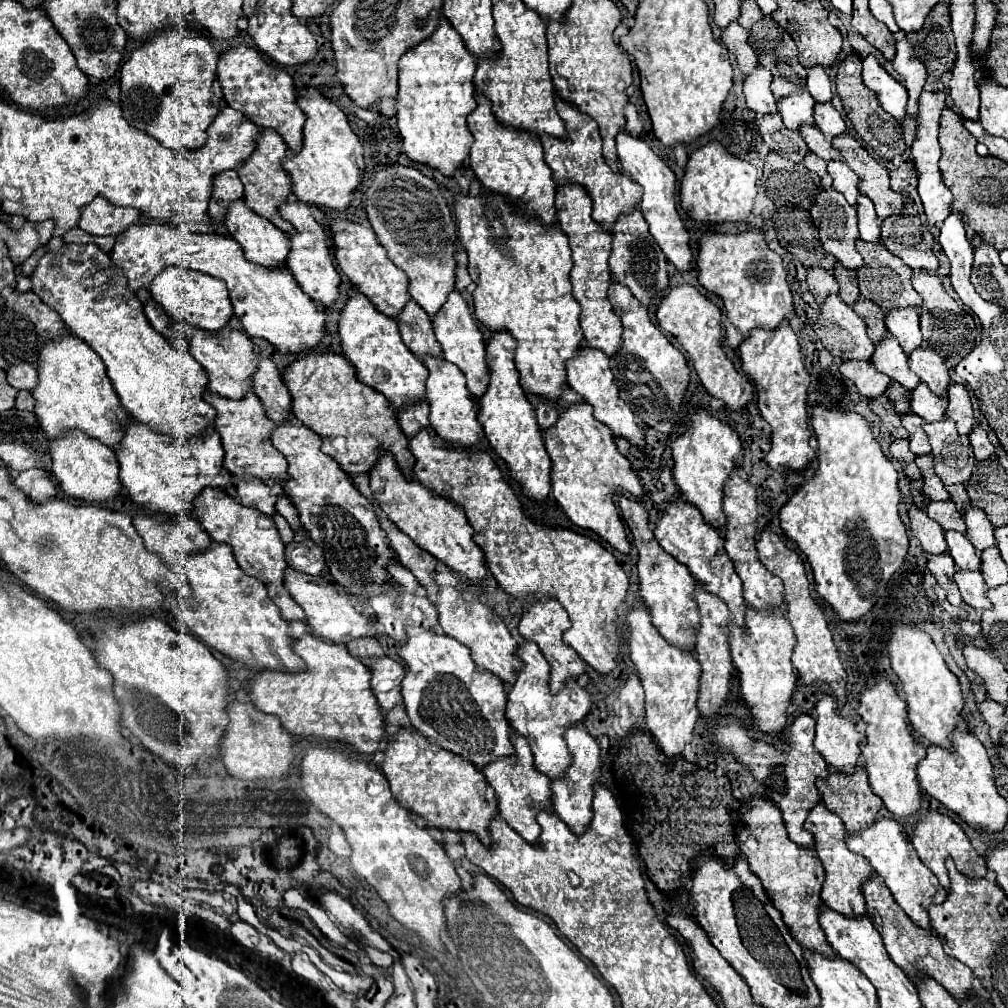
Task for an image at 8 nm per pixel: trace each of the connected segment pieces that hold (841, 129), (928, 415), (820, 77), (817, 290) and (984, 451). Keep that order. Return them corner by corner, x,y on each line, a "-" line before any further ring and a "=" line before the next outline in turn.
816,105
814,121
816,121
816,127
822,129
822,133
828,139
834,139
834,137
846,133
846,123
832,105
=
920,383
918,389
912,391
912,411
916,415
920,415
924,421
928,423
936,423
936,421
942,421
946,417
946,407
948,407
948,401
944,397
936,397
926,383
=
808,69
808,81
806,81
808,93
814,97
816,103
830,103
832,101
832,89
830,89
830,77
826,69
=
810,267
806,281
808,281
808,289
814,295
814,299
818,301
818,305
822,305
822,301
826,301
828,295
840,293
834,275
830,271
820,269
820,267
=
976,425
968,437
970,437
970,443
974,447
974,455
978,461
986,461
996,453
996,447
990,443
986,431
980,425

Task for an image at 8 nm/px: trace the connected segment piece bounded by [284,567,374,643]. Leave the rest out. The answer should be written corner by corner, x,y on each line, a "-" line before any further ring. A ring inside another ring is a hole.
286,567
286,575
284,575
284,587
292,593
292,599
304,609
306,613
306,625
310,627
312,633
334,641
334,643
348,643
354,637
364,637
364,635
372,635
374,629
368,621
366,615
358,613
350,601
348,595
340,589
336,589
334,583
326,581
320,575
306,575
302,571
296,571
292,567

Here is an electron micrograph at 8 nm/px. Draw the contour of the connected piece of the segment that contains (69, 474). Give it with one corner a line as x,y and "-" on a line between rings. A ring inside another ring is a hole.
70,429
68,433
62,433
60,437
50,439
48,449
52,457
52,473
66,495
84,499
88,503
100,503
120,493
120,487
122,487
118,479
120,467
118,467
114,449
106,447
98,439
86,437
84,431
80,433
80,429

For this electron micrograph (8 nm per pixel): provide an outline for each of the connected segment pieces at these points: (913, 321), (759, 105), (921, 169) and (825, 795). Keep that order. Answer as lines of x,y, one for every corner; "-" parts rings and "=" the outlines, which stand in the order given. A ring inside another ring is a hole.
906,307
900,311
898,309
888,311
886,313
886,327
898,339
898,343
906,355
910,355
914,349
918,349
922,345
918,309
=
758,67
752,75
744,81
744,95
748,107
758,115
770,115
776,113
776,99
770,91
772,85
772,73
764,67
=
922,91
920,95
920,109
918,109
918,133
916,141
912,143
912,161
918,171
918,193
924,205
924,213
928,219
928,225
940,225
948,215
950,215
950,203
952,203
952,193
946,189
940,177
938,169
938,159
940,159
940,145
938,145
938,119
942,109
946,107
946,93
944,91
=
862,765
858,769
854,769
854,773
850,773
850,775
840,773
838,769
830,769
826,779
816,781
816,787
820,791
822,803
826,803
832,813
838,813
838,817
844,821
848,831
858,831
858,829
870,825
870,821
874,821
874,817
878,817
878,809
882,807
882,799
872,793

